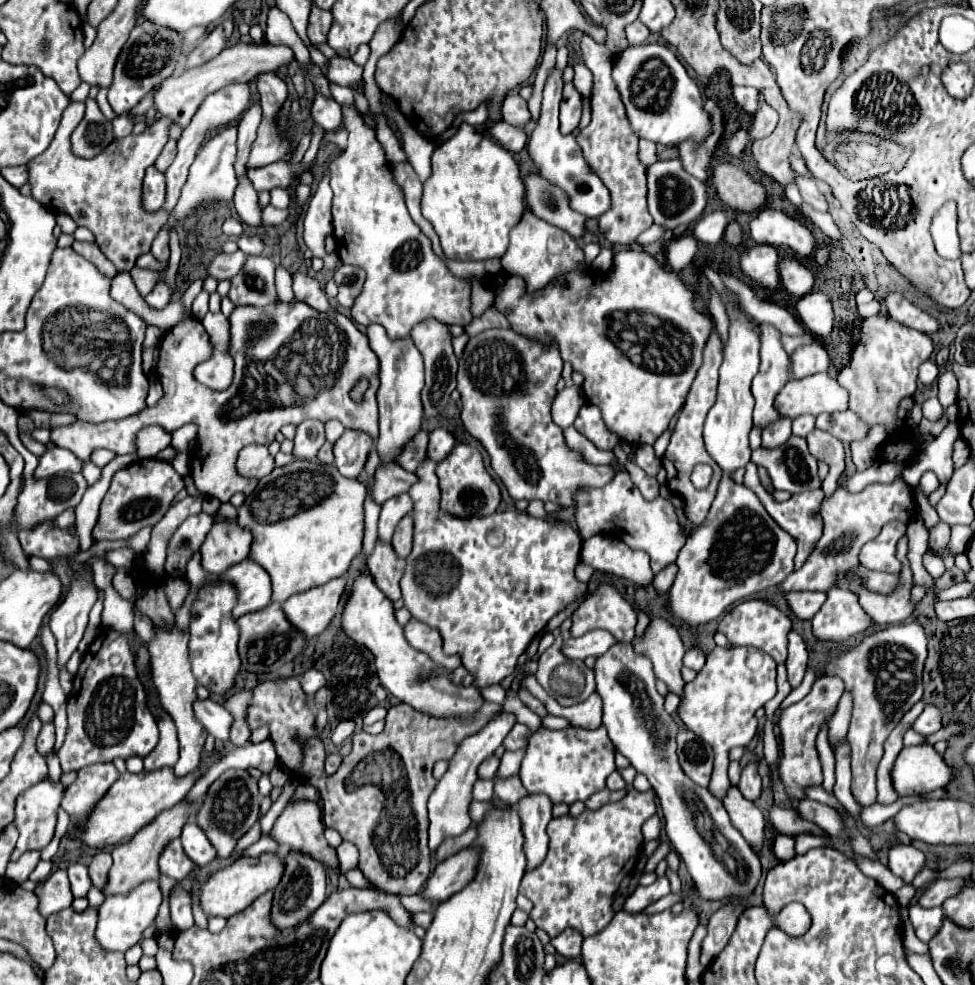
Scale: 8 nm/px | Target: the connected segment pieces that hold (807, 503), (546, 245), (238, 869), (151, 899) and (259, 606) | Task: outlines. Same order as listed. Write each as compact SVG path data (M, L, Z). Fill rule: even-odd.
M753 462L747 464L747 472L745 472L745 486L751 488L757 498L761 500L761 504L765 506L765 510L769 512L769 516L785 530L789 532L795 542L797 542L797 556L795 556L795 562L805 562L805 558L811 554L811 550L815 548L815 542L821 538L821 530L823 530L823 520L819 518L819 506L821 506L821 500L823 500L823 490L807 490L807 492L801 492L801 494L793 494L787 502L777 502L759 482L759 476L757 476L757 466Z
M525 210L519 224L511 230L509 250L501 258L501 264L503 264L503 270L507 270L505 274L521 276L525 280L525 288L529 294L543 290L551 280L555 280L563 274L569 274L575 270L579 270L579 272L587 270L583 250L577 246L577 242L563 230L549 226L547 222L535 218L531 214L531 210Z
M263 854L259 858L243 856L235 860L231 866L215 872L207 882L203 882L199 890L199 904L205 916L223 916L229 918L241 910L245 910L255 898L259 898L263 892L273 890L279 884L279 878L283 874L283 860L277 854Z
M155 880L141 882L137 888L133 888L125 896L123 894L107 896L103 906L99 908L99 924L97 924L99 944L107 950L117 950L117 952L125 952L131 946L135 946L141 940L143 930L153 924L161 902L163 902L163 894L161 894L159 882L155 882Z
M245 560L231 570L217 576L223 582L229 582L237 590L237 604L233 608L233 618L239 618L249 612L263 610L271 602L271 580L259 564Z

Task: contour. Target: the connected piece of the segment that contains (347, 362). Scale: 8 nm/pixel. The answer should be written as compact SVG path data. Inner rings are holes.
M295 300L295 308L235 308L229 316L229 354L235 360L235 384L231 384L227 390L211 392L211 388L199 384L193 376L193 370L197 364L205 362L213 354L213 344L209 340L209 334L205 332L203 324L197 318L185 318L175 328L171 328L163 340L161 340L161 356L157 362L157 376L163 384L165 396L159 400L155 408L145 408L135 418L125 418L119 422L103 422L103 424L89 424L89 422L73 422L69 426L57 426L51 428L51 442L55 446L67 448L75 452L85 464L91 458L91 452L97 448L107 448L115 452L117 456L123 454L135 454L135 436L145 426L161 426L167 432L175 432L175 428L181 428L183 424L197 424L199 426L199 438L203 444L195 450L191 476L199 492L213 496L221 502L229 502L229 498L237 492L251 494L255 490L253 478L243 478L237 474L237 456L239 450L247 444L263 444L269 446L275 440L275 434L283 424L299 424L307 418L315 418L321 422L327 422L331 418L337 418L343 422L345 428L363 430L367 432L373 442L379 438L379 414L377 414L377 386L379 386L379 364L377 356L367 344L367 336L341 312L317 312L305 302ZM357 380L369 380L369 388L363 394L363 402L351 400L349 392L357 384Z

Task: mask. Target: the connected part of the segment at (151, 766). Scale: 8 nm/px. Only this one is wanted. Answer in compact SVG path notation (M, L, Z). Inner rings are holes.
M165 710L161 712L161 722L159 722L159 746L145 758L145 770L159 770L159 768L173 768L177 762L179 754L179 744L175 738L175 726L167 718Z

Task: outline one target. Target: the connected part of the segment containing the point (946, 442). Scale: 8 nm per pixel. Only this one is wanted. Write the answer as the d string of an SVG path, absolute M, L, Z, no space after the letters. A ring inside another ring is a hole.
M949 422L943 428L943 432L931 444L927 444L925 452L919 452L913 466L907 466L903 470L905 482L915 486L925 470L933 470L939 478L939 484L947 484L955 470L951 452L953 452L953 442L957 440L957 436L959 436L959 426L955 422Z

